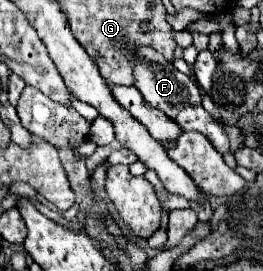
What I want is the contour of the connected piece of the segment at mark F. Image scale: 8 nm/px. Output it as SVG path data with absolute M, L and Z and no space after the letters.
M137 48L135 52L135 60L133 60L133 76L135 76L135 88L143 94L143 98L157 110L161 110L165 116L169 116L173 122L177 122L183 130L195 130L195 132L201 132L205 134L211 144L221 152L229 152L229 138L223 130L221 124L217 124L209 112L201 106L201 92L199 92L199 86L197 82L179 72L169 60L163 60L161 54L157 54L157 50L153 48Z

